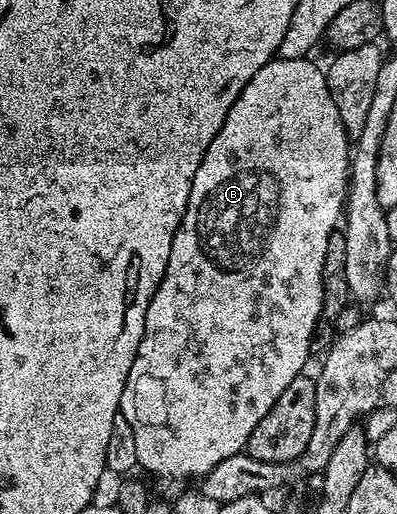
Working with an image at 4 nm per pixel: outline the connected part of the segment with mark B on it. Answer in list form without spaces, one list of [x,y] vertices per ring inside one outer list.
[[[315,73],[315,93],[305,91],[301,93],[303,97],[295,91],[259,91],[257,85],[259,81],[251,79],[249,85],[241,89],[237,101],[233,101],[233,109],[229,109],[229,117],[225,117],[225,125],[221,125],[217,137],[213,137],[193,177],[187,212],[183,214],[183,220],[179,222],[173,237],[173,245],[169,249],[169,265],[165,265],[165,277],[157,293],[153,293],[153,301],[149,301],[149,309],[145,313],[145,333],[121,393],[119,410],[125,421],[129,421],[133,441],[137,441],[139,467],[151,475],[160,475],[163,479],[202,480],[209,469],[213,469],[213,465],[221,465],[225,457],[233,457],[246,448],[249,433],[257,429],[257,421],[269,413],[273,401],[281,397],[285,385],[289,385],[293,377],[304,374],[306,367],[303,366],[311,355],[311,334],[315,331],[315,322],[319,323],[321,319],[322,265],[329,235],[340,226],[345,211],[353,147],[346,129],[341,125],[341,113],[337,113],[337,105],[333,105],[325,73]]]

